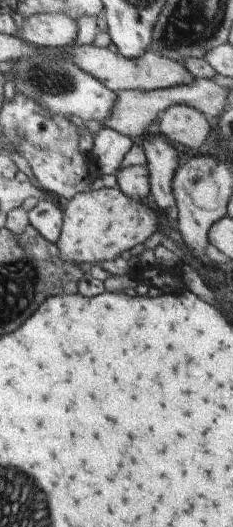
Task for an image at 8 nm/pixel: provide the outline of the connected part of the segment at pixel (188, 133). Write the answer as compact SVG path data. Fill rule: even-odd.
M189 105L170 107L159 118L159 132L191 149L199 149L209 139L211 128L204 113Z

